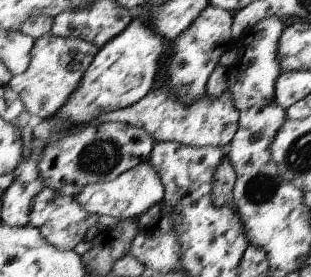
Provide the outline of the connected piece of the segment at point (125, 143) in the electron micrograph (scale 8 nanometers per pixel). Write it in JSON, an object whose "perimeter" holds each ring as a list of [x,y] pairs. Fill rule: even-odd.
{"perimeter":[[[121,122],[89,126],[51,142],[38,165],[38,177],[57,193],[73,196],[85,186],[110,182],[123,172],[147,162],[156,141],[140,127]]]}

